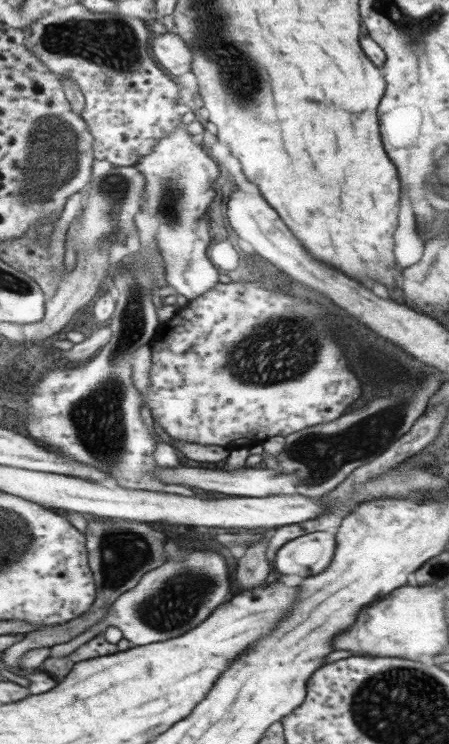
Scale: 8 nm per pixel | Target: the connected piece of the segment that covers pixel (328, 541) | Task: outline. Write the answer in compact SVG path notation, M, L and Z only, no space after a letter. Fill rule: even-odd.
M312 532L286 544L279 550L276 566L282 574L298 574L310 578L324 572L332 562L336 548L335 533Z

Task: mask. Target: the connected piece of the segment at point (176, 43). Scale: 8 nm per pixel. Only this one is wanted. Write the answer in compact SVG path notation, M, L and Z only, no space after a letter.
M176 30L157 35L152 43L152 52L156 55L156 60L177 77L193 72L195 51L192 50L191 43L176 33Z

